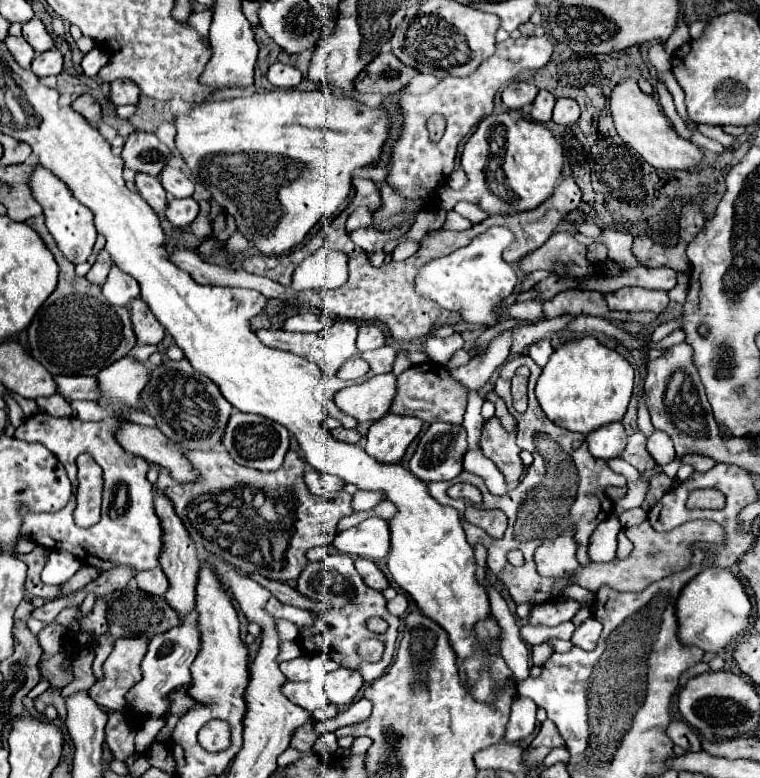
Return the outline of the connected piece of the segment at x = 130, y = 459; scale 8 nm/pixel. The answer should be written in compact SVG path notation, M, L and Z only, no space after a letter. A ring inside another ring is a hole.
M36 413L28 417L18 429L16 437L32 439L46 445L62 465L66 465L68 477L73 485L70 503L52 513L22 513L20 535L32 539L44 549L64 549L70 551L80 563L94 567L98 573L110 571L118 565L130 567L134 573L158 567L158 557L162 549L162 525L154 513L154 489L146 479L148 463L140 457L120 451L112 443L112 427L116 427L116 417L100 423L84 423L78 417L50 417L46 413ZM78 453L90 453L92 459L104 469L104 499L102 499L102 519L90 529L76 527L72 514L76 506L78 487L76 458Z

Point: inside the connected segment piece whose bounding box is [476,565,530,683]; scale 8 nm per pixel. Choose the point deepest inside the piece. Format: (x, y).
(514, 651)

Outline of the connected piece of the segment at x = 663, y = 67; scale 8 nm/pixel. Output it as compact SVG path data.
M654 43L648 51L650 65L656 67L656 71L668 71L670 69L670 55L664 51L662 43Z

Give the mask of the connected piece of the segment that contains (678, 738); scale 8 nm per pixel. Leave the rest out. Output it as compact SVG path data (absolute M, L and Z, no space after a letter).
M673 721L666 729L666 734L668 735L668 737L670 737L670 739L672 739L675 745L679 745L691 752L700 751L700 741L697 740L695 743L693 743L693 741L690 743L685 733L693 732L691 732L688 725L682 721Z

